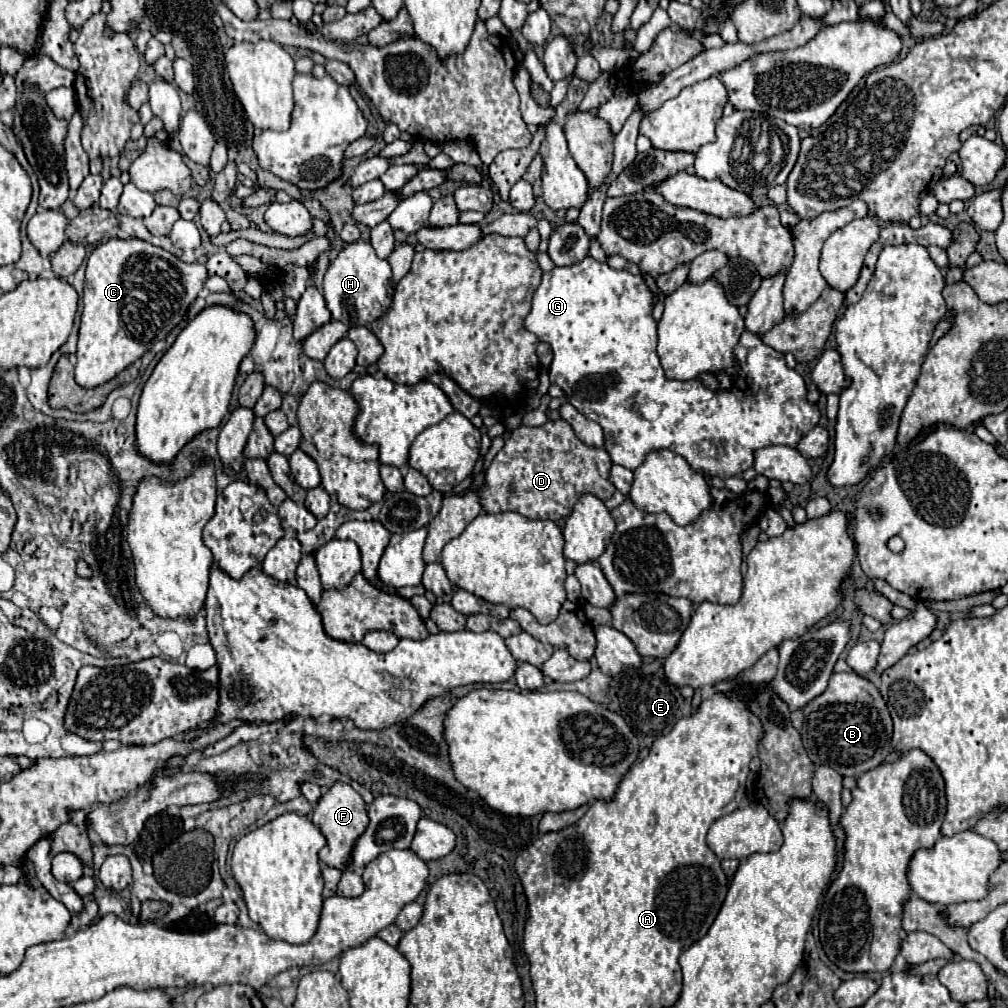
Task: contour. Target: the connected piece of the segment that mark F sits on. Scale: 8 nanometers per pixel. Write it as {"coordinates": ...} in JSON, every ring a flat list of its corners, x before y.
{"coordinates":[[335,781,335,783,319,797,311,821,319,827,319,831,321,831,323,837,327,839,327,845,319,851,319,859,325,861,329,867,345,869,355,839,357,839,357,837,365,831,365,827,367,827,367,809,365,809,365,803,363,803,361,795,359,795,351,785,341,783,341,781]]}

